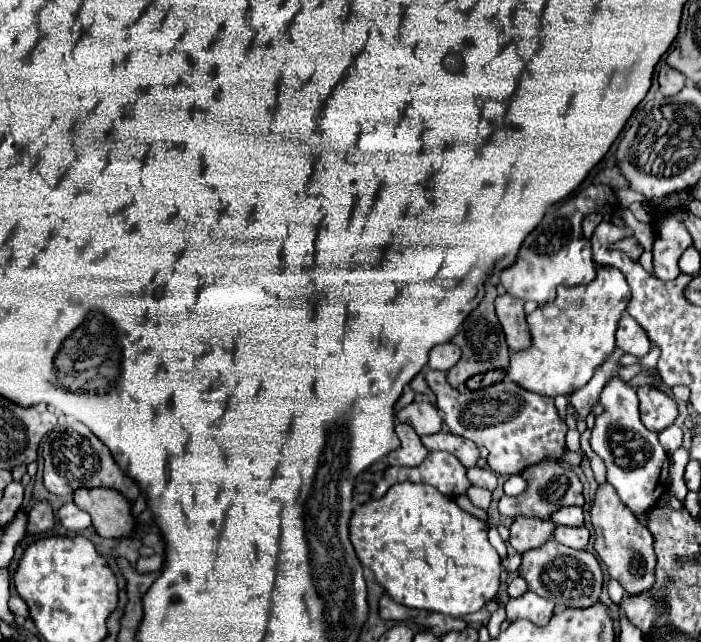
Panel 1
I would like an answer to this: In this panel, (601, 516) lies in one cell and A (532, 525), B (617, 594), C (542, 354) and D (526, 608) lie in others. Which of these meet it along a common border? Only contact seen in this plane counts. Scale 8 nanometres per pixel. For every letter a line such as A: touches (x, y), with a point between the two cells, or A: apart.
A: apart
B: touches (620, 584)
C: apart
D: apart

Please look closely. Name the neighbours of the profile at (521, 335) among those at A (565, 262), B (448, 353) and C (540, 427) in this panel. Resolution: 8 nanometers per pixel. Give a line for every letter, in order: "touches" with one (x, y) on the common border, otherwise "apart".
A: touches (516, 297)
B: apart
C: apart

